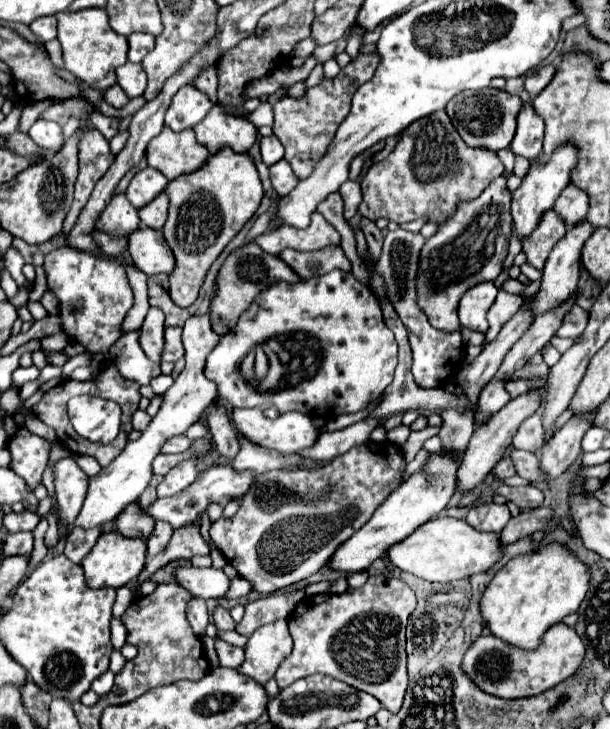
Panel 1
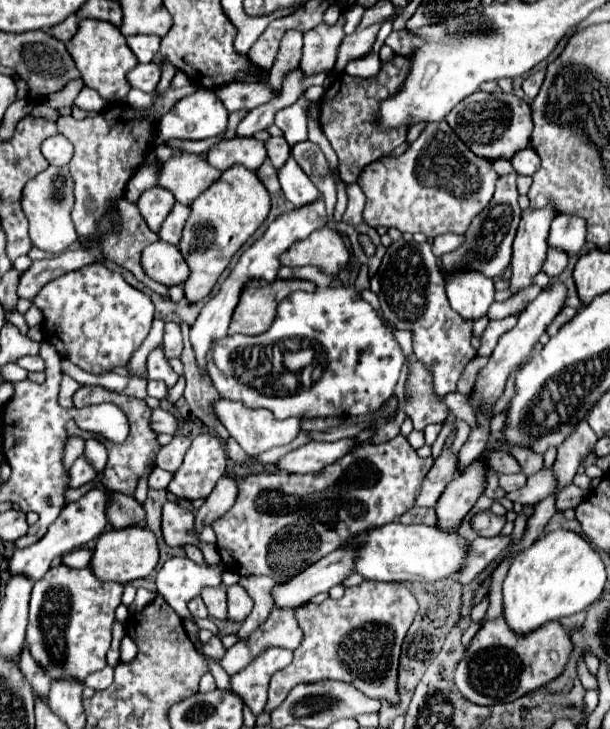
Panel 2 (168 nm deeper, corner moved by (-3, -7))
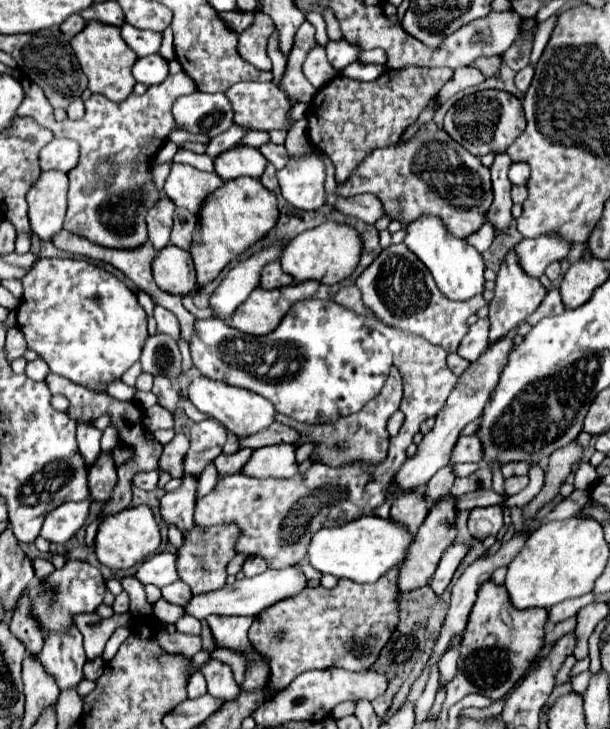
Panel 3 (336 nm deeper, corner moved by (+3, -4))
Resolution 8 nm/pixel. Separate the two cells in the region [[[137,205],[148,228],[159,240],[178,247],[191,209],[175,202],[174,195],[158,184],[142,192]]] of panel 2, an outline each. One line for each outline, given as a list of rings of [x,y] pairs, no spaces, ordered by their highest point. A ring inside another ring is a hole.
[[[156,184],[154,188],[147,189],[140,194],[137,205],[148,228],[157,234],[170,211],[173,211],[175,197],[170,191]]]
[[[175,202],[173,211],[170,211],[164,224],[162,224],[160,232],[157,233],[159,240],[178,247],[182,239],[186,220],[189,218],[190,213],[191,209],[189,207]]]

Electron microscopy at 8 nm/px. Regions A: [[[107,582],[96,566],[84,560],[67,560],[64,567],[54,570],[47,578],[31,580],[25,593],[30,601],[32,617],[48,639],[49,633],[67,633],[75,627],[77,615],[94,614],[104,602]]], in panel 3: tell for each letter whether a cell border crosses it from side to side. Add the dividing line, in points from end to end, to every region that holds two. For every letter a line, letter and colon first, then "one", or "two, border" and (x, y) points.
A: one

